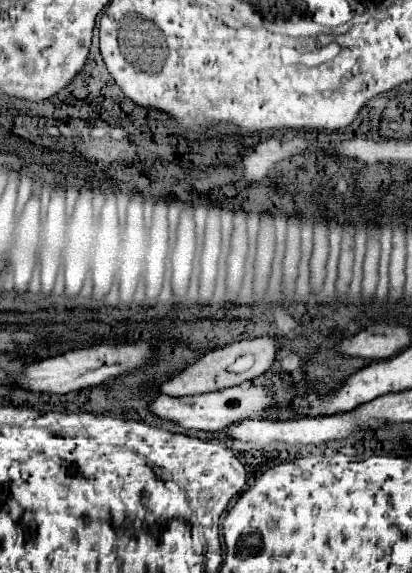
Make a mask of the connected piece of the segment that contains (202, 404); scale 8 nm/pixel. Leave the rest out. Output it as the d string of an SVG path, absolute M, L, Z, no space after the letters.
M250 383L228 387L214 393L202 393L202 395L190 395L190 397L170 397L170 395L158 395L154 401L148 403L148 409L152 415L178 423L184 429L196 429L196 431L222 431L224 427L238 423L252 415L264 415L274 405L274 399L270 397L268 389L254 387Z

